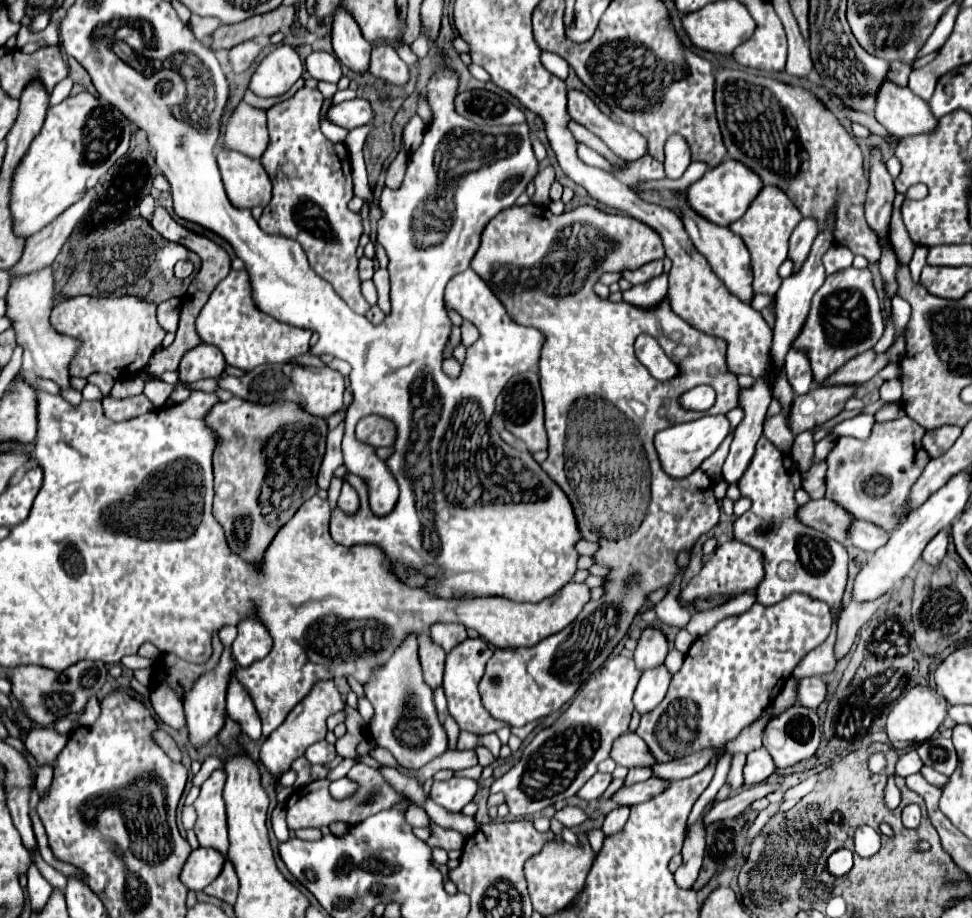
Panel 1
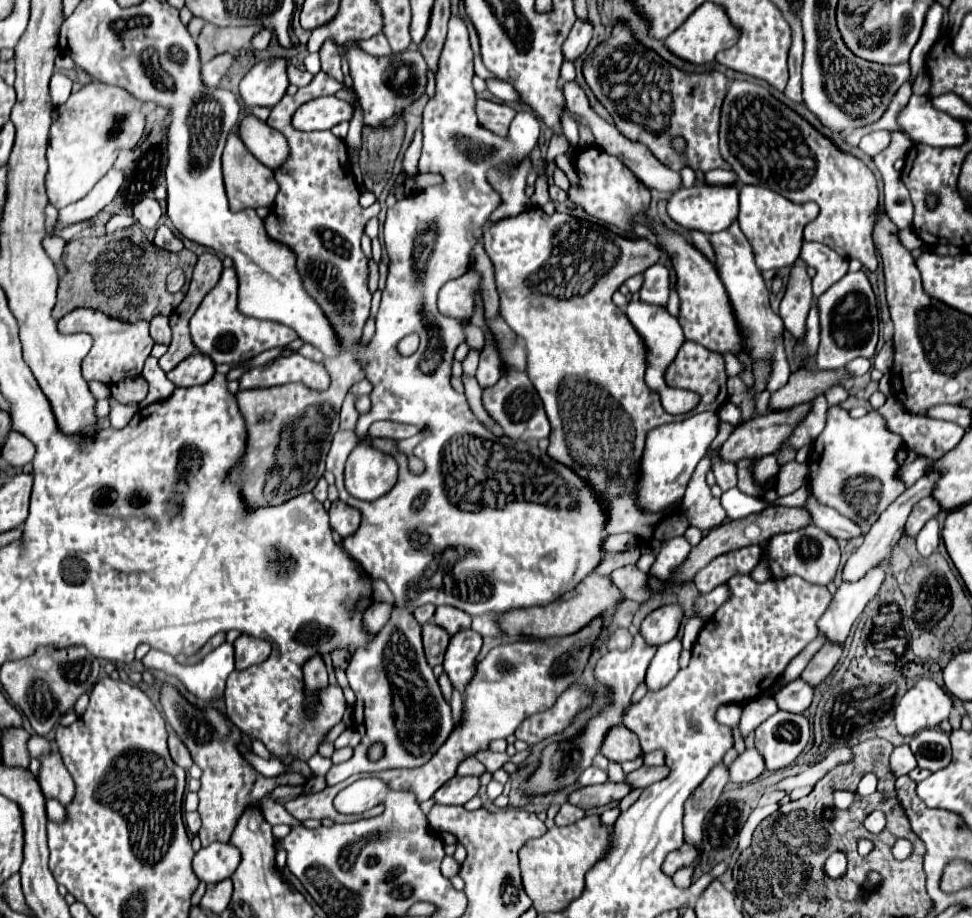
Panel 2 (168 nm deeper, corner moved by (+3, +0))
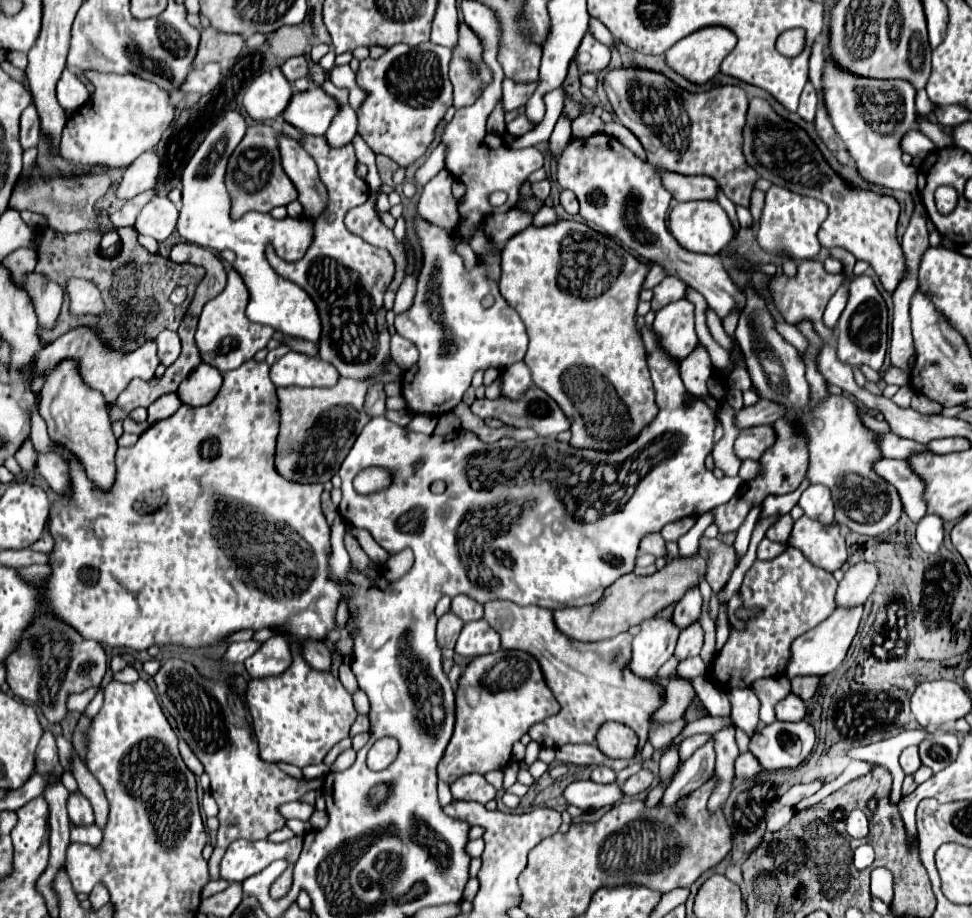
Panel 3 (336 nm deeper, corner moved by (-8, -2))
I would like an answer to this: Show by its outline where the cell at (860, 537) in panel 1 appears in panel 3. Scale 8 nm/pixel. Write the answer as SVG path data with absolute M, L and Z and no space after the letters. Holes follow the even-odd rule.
M810 484L800 500L798 506L804 510L806 516L822 522L822 524L832 524L834 522L834 504L830 498L830 490L820 484Z

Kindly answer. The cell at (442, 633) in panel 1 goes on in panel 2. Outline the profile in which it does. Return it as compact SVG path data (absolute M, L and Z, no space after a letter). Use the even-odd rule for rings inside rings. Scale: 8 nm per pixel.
M437 606L437 612L433 616L433 624L437 624L439 628L445 628L445 632L449 636L455 636L457 632L471 626L471 616L465 614L463 610L453 608L453 606Z

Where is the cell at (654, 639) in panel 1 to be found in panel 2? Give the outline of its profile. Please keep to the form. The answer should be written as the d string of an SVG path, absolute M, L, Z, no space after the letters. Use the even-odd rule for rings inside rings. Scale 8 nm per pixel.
M679 604L661 606L641 622L639 632L649 646L657 648L677 636L681 616L683 616L683 608Z

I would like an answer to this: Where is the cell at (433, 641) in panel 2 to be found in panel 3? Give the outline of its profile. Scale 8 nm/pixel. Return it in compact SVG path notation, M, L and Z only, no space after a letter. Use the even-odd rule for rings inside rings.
M448 612L438 620L438 646L440 648L454 648L456 638L460 636L464 622L456 618L456 614Z

